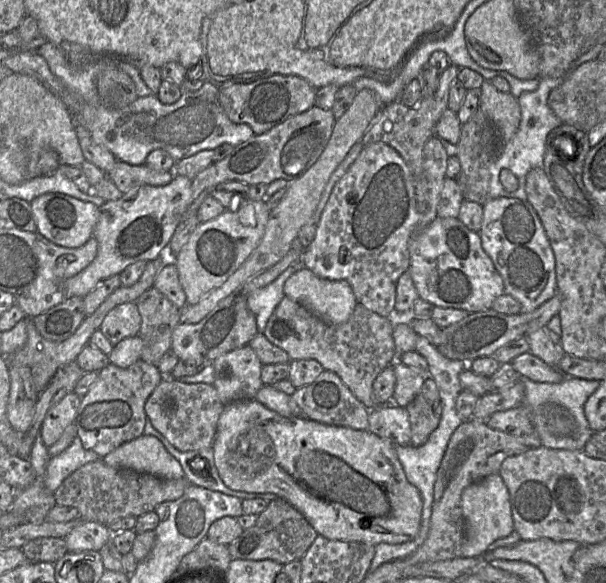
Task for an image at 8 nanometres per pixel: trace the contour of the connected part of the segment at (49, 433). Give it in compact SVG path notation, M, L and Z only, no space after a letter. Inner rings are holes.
M71 392L47 411L40 431L47 448L52 446L61 437L65 428L74 422L81 399L82 397Z

